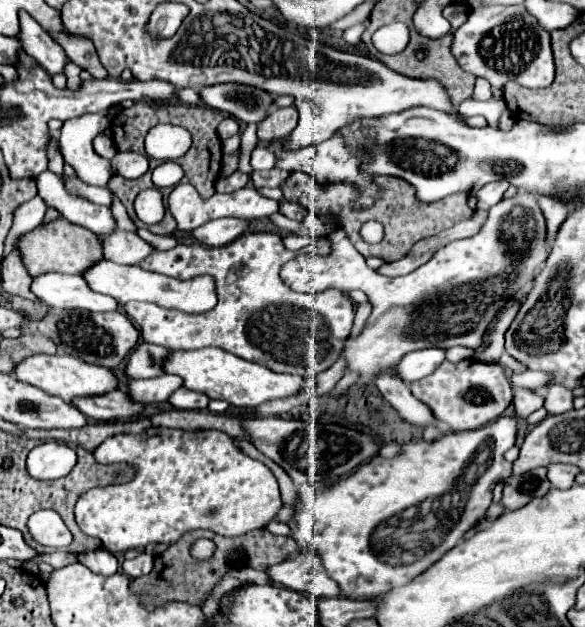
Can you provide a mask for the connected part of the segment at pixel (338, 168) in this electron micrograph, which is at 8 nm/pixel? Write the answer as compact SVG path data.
M340 135L322 141L312 147L312 165L310 165L310 177L318 183L334 183L334 181L348 181L352 185L358 185L362 195L354 203L356 209L366 209L376 199L376 187L372 183L372 177L362 173L358 169L358 159L354 159L352 151L344 147L344 141Z

